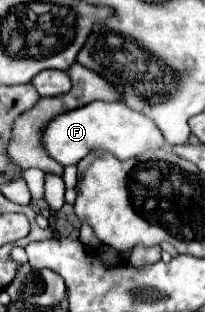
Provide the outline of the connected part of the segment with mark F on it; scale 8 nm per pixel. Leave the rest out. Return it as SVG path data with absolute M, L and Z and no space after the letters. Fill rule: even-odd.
M90 102L72 112L64 112L62 116L54 116L40 132L40 140L48 156L52 156L58 164L70 166L78 164L90 150L104 148L112 152L120 160L134 158L150 148L162 148L164 138L154 122L142 116L136 110L130 110L122 102Z

